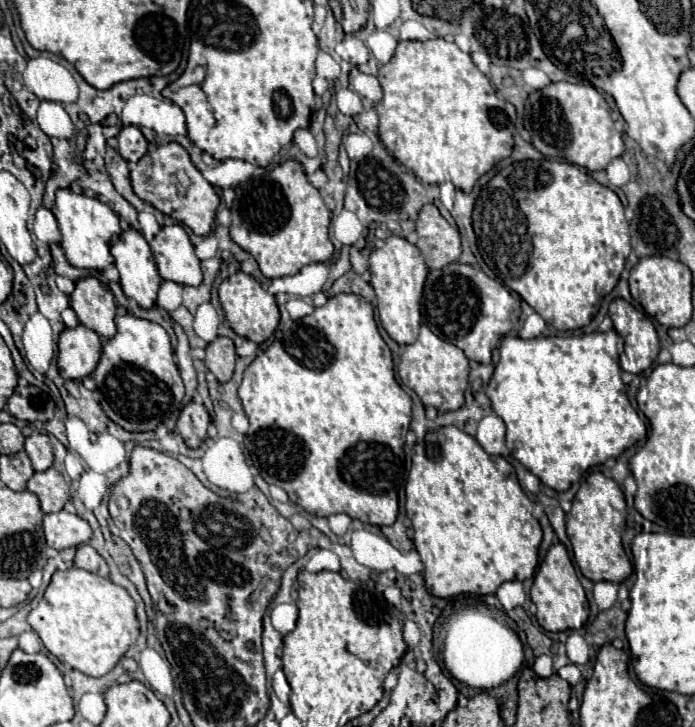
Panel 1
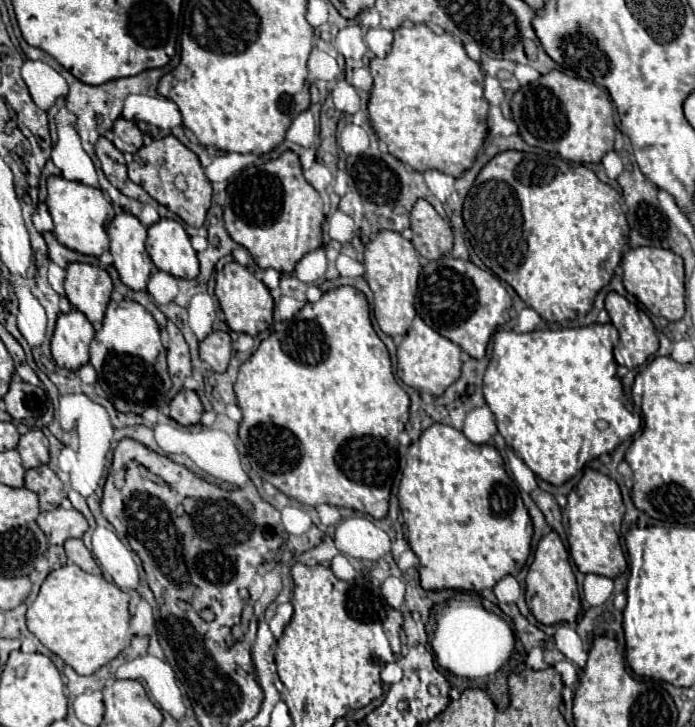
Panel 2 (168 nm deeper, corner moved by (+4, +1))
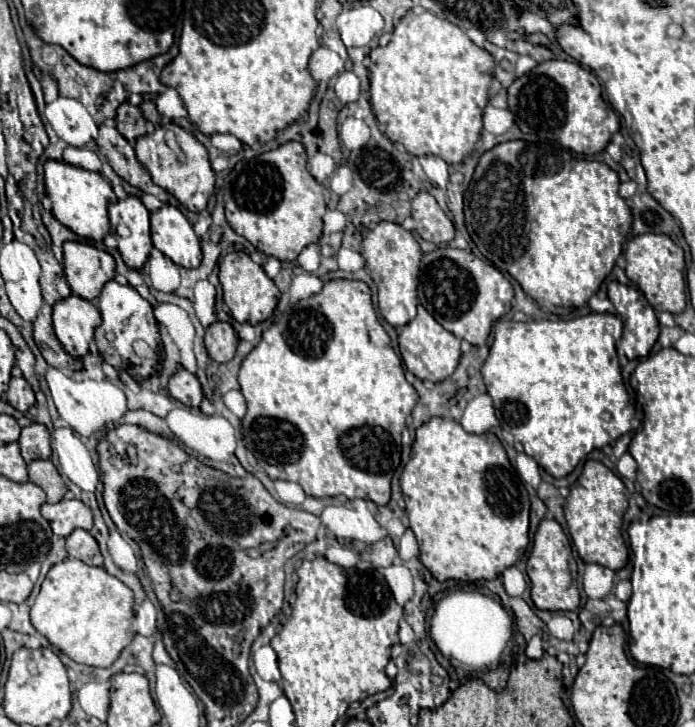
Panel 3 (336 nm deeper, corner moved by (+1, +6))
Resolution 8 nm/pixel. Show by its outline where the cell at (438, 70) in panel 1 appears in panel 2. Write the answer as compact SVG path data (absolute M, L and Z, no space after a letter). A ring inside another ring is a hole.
M426 25L400 27L394 31L392 51L384 59L372 59L370 71L374 87L370 91L368 111L376 135L388 141L388 151L414 171L436 169L446 175L458 177L464 169L472 167L478 149L484 145L488 133L488 109L490 103L484 99L484 73L476 61L472 61L462 43L444 33L434 35Z

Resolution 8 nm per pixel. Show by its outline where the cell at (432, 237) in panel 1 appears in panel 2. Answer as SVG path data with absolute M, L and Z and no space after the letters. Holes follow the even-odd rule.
M418 199L410 211L411 226L401 234L415 247L416 251L432 261L440 259L452 249L452 227L436 213L436 209L426 201Z

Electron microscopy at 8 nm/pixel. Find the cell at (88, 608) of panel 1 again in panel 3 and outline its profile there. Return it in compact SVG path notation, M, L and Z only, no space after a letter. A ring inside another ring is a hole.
M65 558L63 562L55 564L49 570L47 578L41 584L41 592L35 598L35 604L31 608L31 624L55 648L59 648L63 654L67 654L71 660L75 660L79 664L99 666L99 668L111 666L119 658L121 650L131 644L131 640L133 640L133 630L131 630L133 616L135 616L133 592L121 580L107 574L105 568L87 566L85 562L81 562L77 558Z

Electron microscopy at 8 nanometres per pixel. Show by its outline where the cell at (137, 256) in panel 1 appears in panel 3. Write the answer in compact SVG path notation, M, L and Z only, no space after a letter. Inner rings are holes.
M127 196L109 206L109 218L113 230L119 224L129 228L127 238L117 236L117 248L129 268L141 270L153 248L149 234L149 210L137 196Z

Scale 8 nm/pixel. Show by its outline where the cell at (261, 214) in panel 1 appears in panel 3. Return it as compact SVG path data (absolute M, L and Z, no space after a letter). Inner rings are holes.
M287 142L255 158L245 158L237 162L225 176L223 196L225 196L225 216L231 228L237 234L245 236L257 250L261 250L267 256L275 256L279 260L291 262L299 256L299 252L305 246L317 242L321 236L323 214L327 210L325 194L323 194L323 186L309 174L305 166L305 148L301 142Z

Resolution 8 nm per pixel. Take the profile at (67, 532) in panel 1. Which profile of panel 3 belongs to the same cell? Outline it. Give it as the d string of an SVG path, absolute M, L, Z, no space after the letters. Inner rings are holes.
M63 498L61 502L55 502L55 504L43 504L41 514L51 524L57 536L69 536L77 528L83 528L83 530L93 528L91 508L77 498L73 500Z

